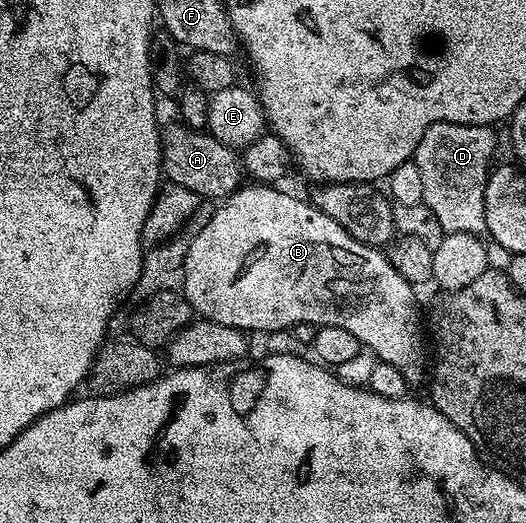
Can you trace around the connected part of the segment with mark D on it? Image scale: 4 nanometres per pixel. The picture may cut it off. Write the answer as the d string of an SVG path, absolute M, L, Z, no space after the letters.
M435 123L422 135L413 157L422 179L422 203L437 216L444 233L486 233L484 190L494 159L495 135L490 125L459 123Z

